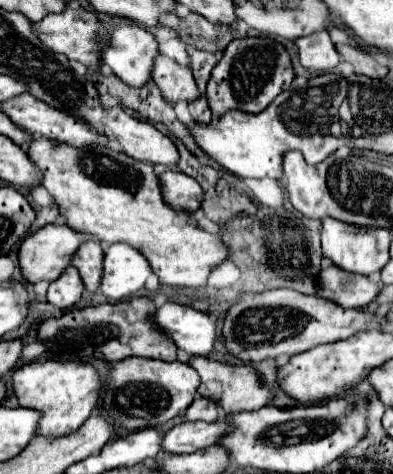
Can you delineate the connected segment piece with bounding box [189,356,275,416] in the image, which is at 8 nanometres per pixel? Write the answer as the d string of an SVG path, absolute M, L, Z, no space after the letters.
M195 356L191 358L189 362L197 374L201 376L201 384L197 388L197 392L201 396L207 396L207 398L213 398L221 404L221 410L231 416L231 414L237 414L237 412L249 412L249 410L259 410L263 406L267 406L269 402L273 402L275 398L275 392L271 386L267 386L259 374L247 366L247 364L241 364L241 366L231 366L231 364L221 364L221 362L215 362L215 360L209 360L209 358L201 358L201 356Z

